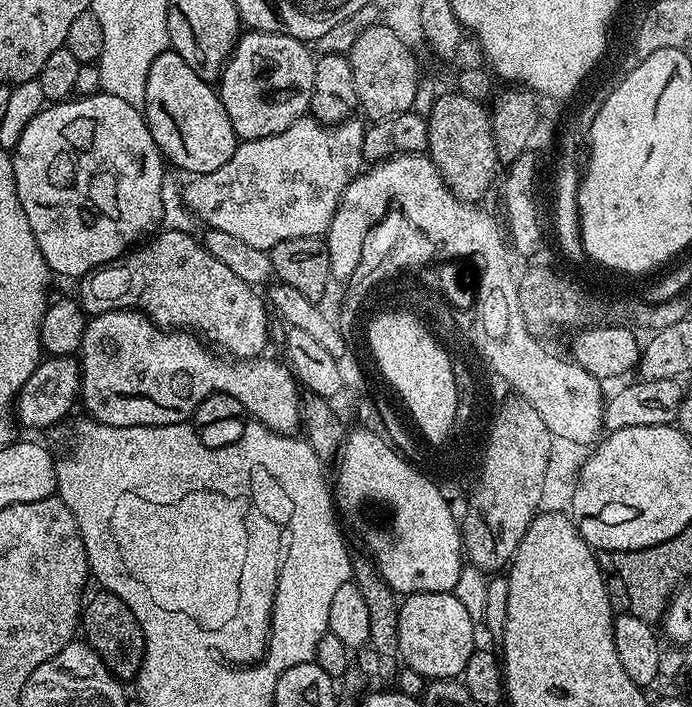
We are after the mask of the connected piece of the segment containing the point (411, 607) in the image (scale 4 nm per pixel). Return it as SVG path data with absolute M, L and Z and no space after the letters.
M414 592L403 597L400 604L400 617L396 623L396 629L398 630L398 642L400 643L400 660L409 668L413 668L418 674L424 676L425 681L431 682L433 680L454 680L463 677L466 670L466 662L470 662L472 653L477 651L478 644L476 644L476 628L478 628L477 621L473 620L469 611L455 596L454 592Z

